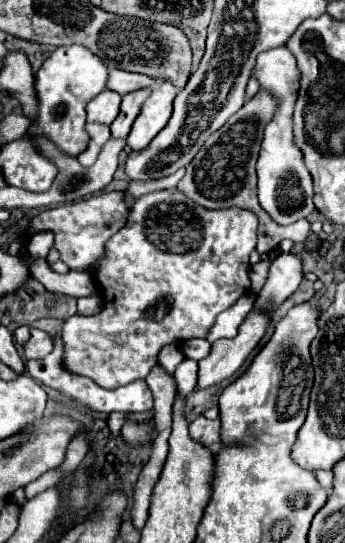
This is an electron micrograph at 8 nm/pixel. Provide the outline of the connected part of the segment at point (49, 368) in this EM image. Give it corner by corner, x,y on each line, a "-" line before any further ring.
57,336
55,338
55,348
43,360
29,360
27,370
29,370
31,378
35,378
37,382
67,394
69,398
79,400
81,404
89,406
95,412
111,414
111,412
147,412
147,410
153,410
153,394
151,394
149,386
145,384
145,380
135,380
135,382
131,382
127,386
121,386
117,390
105,390
105,388
97,386
93,380
89,380
89,378
83,378
83,376
67,372
63,368
63,364
61,364
61,358
63,358
63,342

